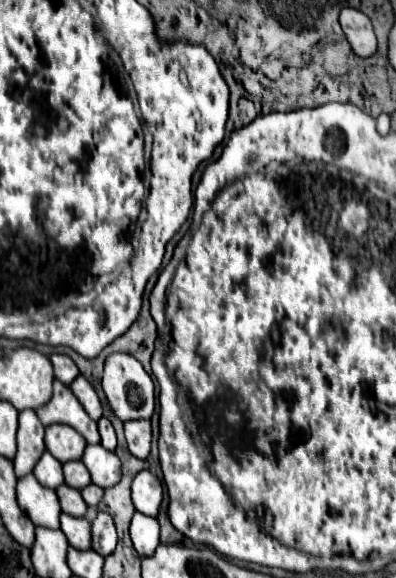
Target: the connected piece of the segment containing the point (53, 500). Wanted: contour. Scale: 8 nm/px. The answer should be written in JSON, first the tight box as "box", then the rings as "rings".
{"box":[18,474,60,528],"rings":[[[26,474],[18,480],[18,504],[34,522],[34,526],[60,528],[60,504],[56,492],[42,486],[34,474]]]}

